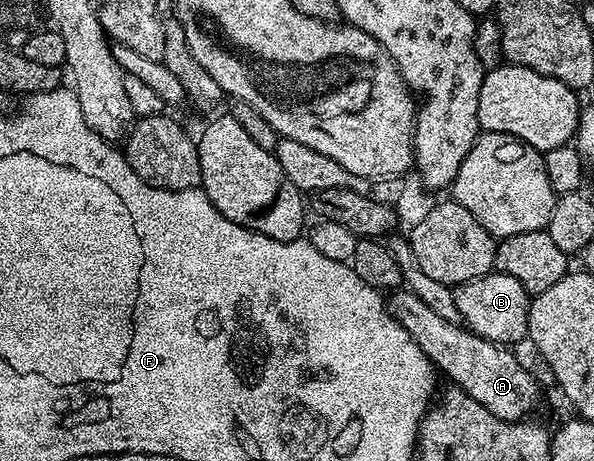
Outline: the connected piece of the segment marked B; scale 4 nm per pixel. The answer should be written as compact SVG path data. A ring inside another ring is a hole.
M493 273L474 281L466 281L455 288L458 313L464 318L463 326L492 343L515 345L528 338L528 290L509 275Z

